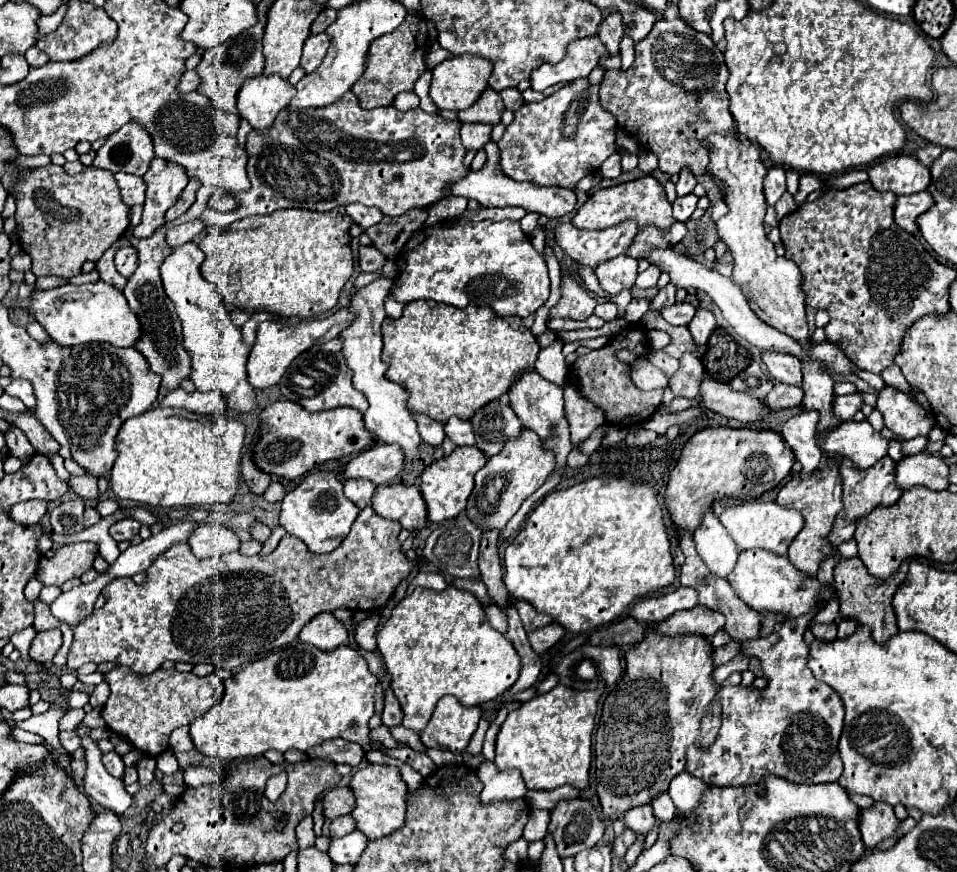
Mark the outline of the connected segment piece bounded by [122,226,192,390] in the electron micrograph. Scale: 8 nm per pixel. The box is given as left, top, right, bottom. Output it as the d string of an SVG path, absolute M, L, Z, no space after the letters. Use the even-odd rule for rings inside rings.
M162 226L160 230L156 230L148 238L136 238L128 228L126 236L128 236L130 244L136 248L140 264L138 264L136 272L128 278L128 284L122 292L124 292L130 308L136 312L136 316L140 318L140 324L142 324L142 338L136 344L136 348L146 358L150 370L162 376L162 386L168 390L176 390L178 382L188 378L188 372L192 366L190 366L188 354L184 352L184 346L182 346L180 320L178 320L174 304L166 296L166 292L162 288L162 280L160 280L160 266L166 260L166 256L172 254L172 248L168 248L168 244L166 244L166 230L168 228Z

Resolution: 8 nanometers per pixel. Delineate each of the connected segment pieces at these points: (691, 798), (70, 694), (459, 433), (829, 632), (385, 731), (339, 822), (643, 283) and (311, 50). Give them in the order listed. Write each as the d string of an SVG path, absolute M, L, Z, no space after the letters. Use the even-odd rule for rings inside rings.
M680 772L672 778L668 794L670 794L674 806L678 808L678 812L688 812L700 802L704 786L706 784L702 780L696 780L688 772Z
M60 690L60 692L68 700L72 709L83 708L88 703L88 694L84 694L84 692L74 692L74 690Z
M450 418L444 424L444 432L456 446L474 446L474 432L472 432L468 420Z
M812 622L810 630L820 640L834 640L836 638L836 624L834 622L830 622L830 624L816 624L816 622Z
M383 724L375 730L369 732L369 737L373 740L379 741L388 749L398 748L402 744L398 744L390 734L390 730L387 726Z
M350 814L340 816L340 818L332 820L332 824L330 824L330 836L346 836L346 834L350 834L354 830L356 830L356 824L354 824ZM336 832L342 832L342 834L336 834Z
M650 266L648 270L644 270L644 272L638 274L636 286L638 286L638 288L652 288L652 286L656 286L658 276L660 276L660 270L658 270L656 266Z
M310 34L308 40L304 42L304 52L302 52L302 62L300 66L306 70L306 72L314 72L320 62L324 60L326 56L326 50L328 50L328 36L326 34Z

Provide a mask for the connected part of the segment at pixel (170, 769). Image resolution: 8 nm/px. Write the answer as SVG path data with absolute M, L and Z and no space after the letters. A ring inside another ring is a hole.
M170 750L160 754L156 758L156 762L158 762L158 770L162 770L162 774L174 774L178 770L178 760L176 760L174 752L170 752Z

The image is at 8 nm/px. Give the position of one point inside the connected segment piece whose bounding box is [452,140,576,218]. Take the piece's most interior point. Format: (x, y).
(487, 187)

